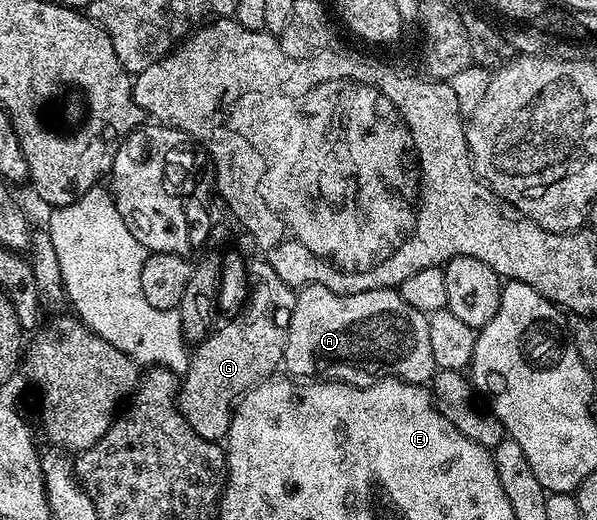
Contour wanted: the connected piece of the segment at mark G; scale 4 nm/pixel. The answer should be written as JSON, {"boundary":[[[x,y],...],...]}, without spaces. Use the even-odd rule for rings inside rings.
{"boundary":[[[265,259],[250,260],[249,267],[249,299],[240,312],[233,317],[231,324],[226,324],[222,329],[211,331],[206,339],[201,341],[199,348],[193,353],[190,368],[186,372],[180,384],[180,407],[183,416],[200,434],[200,438],[215,442],[225,441],[230,423],[234,417],[234,409],[238,407],[239,400],[246,393],[253,390],[257,384],[271,379],[274,372],[283,363],[286,355],[286,343],[289,338],[290,319],[294,313],[294,302],[296,299],[295,289],[276,270],[272,270],[270,263]]]}

